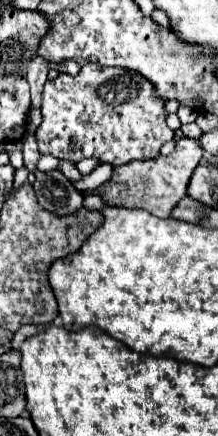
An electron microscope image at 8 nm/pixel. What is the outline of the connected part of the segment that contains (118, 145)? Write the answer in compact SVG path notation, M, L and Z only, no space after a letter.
M84 64L78 76L60 74L44 84L42 124L36 130L40 154L52 154L72 164L84 158L98 158L104 164L120 166L130 160L148 160L160 154L160 146L174 138L166 126L166 100L156 94L152 82L126 68L102 68Z

